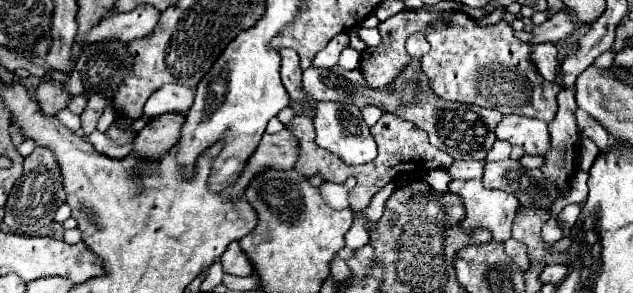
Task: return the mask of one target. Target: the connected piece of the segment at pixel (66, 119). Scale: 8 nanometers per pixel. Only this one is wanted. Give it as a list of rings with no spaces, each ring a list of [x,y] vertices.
[[[65,108],[65,110],[61,110],[61,112],[57,114],[57,118],[59,118],[59,122],[61,122],[61,124],[65,124],[65,126],[67,126],[67,128],[71,128],[72,131],[76,131],[81,128],[80,116],[75,116],[75,114],[73,114],[73,112],[69,112],[67,108]]]

